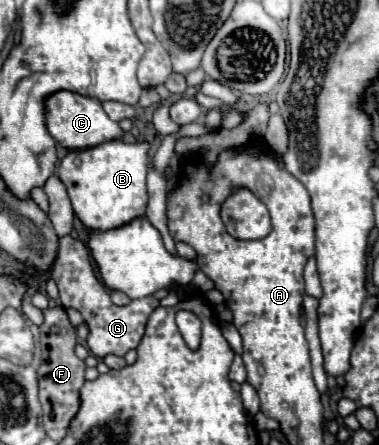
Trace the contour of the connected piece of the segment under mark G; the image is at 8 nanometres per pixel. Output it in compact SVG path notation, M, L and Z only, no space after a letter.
M72 236L60 238L58 256L52 266L52 280L58 284L62 306L76 308L84 316L84 320L90 328L88 350L94 356L98 356L98 358L104 358L108 354L124 356L128 350L138 348L138 344L144 336L146 320L154 312L154 308L158 308L158 300L154 296L132 300L128 306L116 306L110 300L110 292L104 288L102 282L98 282L98 278L94 274L88 248L80 240L74 240Z

